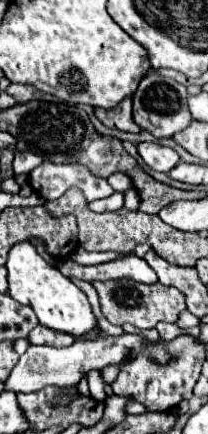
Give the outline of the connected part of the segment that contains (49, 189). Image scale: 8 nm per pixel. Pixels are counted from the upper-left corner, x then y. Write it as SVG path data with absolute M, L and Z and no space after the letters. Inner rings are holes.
M42 162L38 168L34 168L28 174L28 184L44 200L58 200L68 188L74 186L84 192L88 202L106 198L114 192L104 178L92 176L90 170L80 164Z

